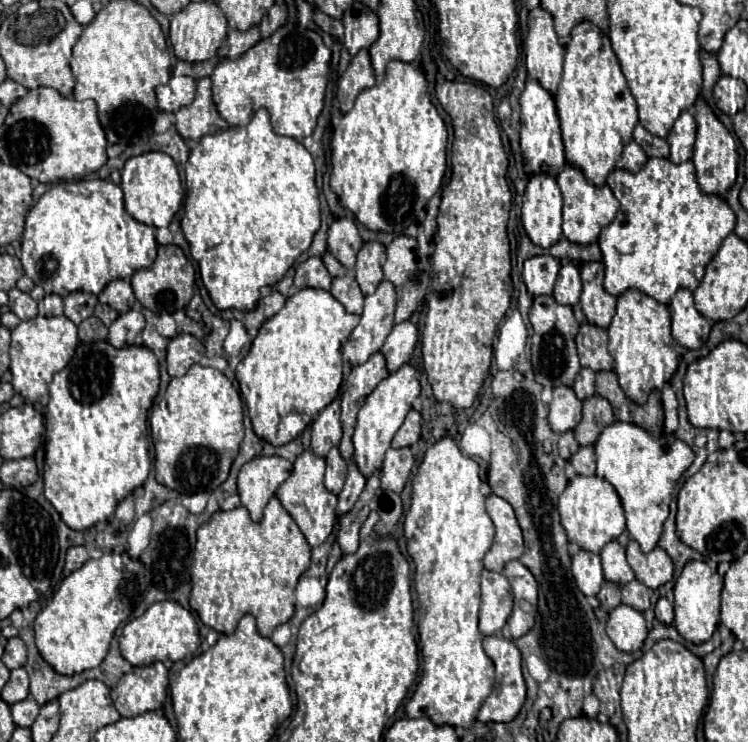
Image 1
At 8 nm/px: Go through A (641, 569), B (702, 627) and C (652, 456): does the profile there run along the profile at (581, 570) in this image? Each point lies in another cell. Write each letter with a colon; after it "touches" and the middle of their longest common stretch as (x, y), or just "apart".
A: apart
B: apart
C: apart

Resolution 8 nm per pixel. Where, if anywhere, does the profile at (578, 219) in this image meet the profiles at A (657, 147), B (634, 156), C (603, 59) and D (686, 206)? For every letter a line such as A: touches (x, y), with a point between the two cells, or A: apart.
A: apart
B: apart
C: touches (585, 176)
D: touches (615, 214)

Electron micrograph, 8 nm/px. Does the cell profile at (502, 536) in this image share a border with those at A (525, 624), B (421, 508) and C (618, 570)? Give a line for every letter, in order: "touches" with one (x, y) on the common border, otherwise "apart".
A: touches (509, 561)
B: touches (494, 532)
C: apart

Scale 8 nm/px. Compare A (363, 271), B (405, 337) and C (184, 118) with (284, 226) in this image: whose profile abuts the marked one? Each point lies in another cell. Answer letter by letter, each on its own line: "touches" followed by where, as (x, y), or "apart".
A: apart
B: apart
C: touches (210, 134)

